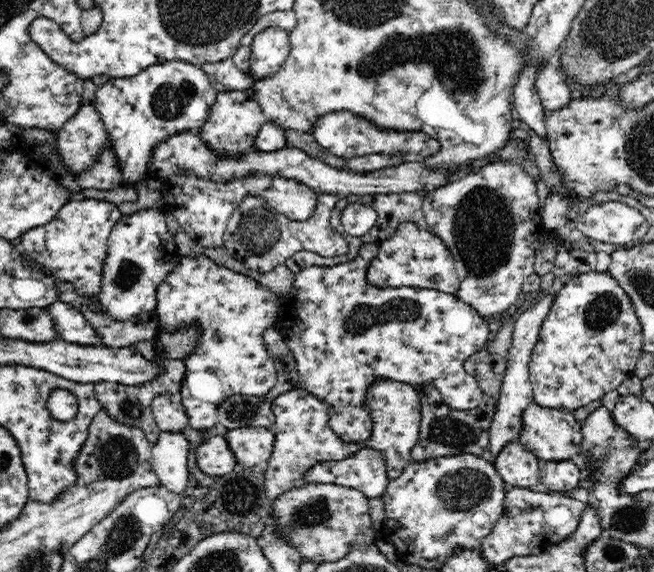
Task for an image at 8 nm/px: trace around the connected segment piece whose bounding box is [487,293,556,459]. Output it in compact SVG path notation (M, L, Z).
M556 293L553 295L542 294L541 301L538 301L529 309L521 313L518 320L516 320L512 333L512 340L510 340L510 346L508 347L506 372L504 373L500 399L497 403L498 409L490 428L490 446L487 454L487 457L490 459L495 459L496 456L500 454L500 450L502 450L508 442L516 441L518 439L522 412L528 404L533 402L533 390L529 381L530 375L528 364L533 348L538 340L540 329L542 329L544 320L550 312L551 304L553 303L555 296Z

